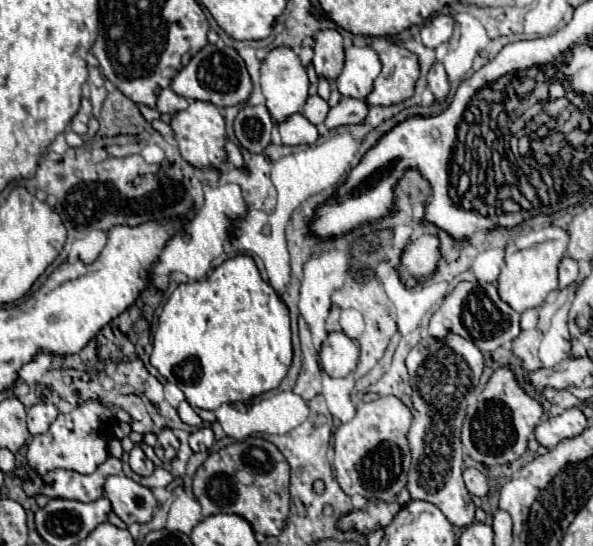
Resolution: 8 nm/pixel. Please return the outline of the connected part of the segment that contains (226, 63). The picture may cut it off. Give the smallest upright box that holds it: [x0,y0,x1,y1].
[172,45,252,107]

